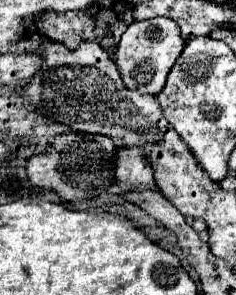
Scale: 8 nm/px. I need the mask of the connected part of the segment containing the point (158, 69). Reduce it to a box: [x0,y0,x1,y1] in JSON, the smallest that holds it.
[114,18,184,94]

